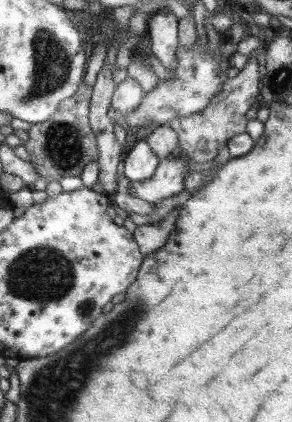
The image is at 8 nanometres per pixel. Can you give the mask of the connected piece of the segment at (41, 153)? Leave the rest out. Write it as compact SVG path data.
M82 84L81 90L72 98L66 99L46 122L31 126L29 139L24 143L31 153L31 164L40 178L49 181L59 180L63 176L78 176L88 166L100 158L97 147L97 135L90 130L89 106L92 102L93 86Z

